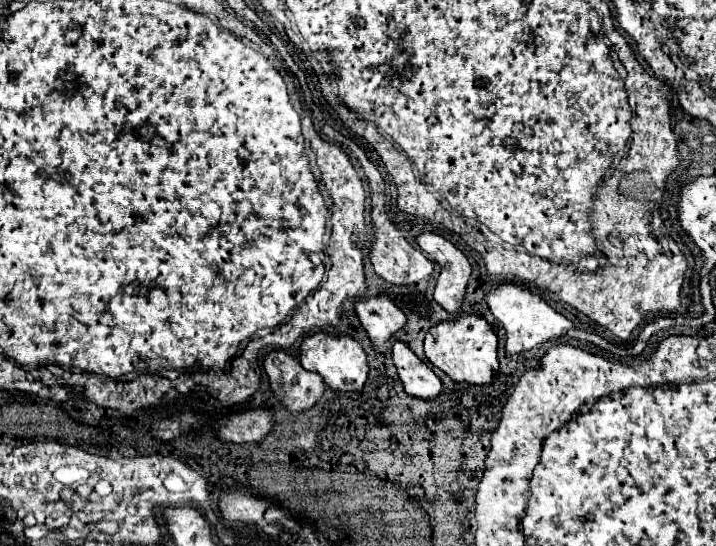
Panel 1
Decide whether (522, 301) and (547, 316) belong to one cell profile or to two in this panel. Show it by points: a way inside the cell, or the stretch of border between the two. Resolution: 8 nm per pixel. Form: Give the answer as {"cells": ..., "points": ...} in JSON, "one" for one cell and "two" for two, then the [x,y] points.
{"cells":"one","points":[[532,311]]}

